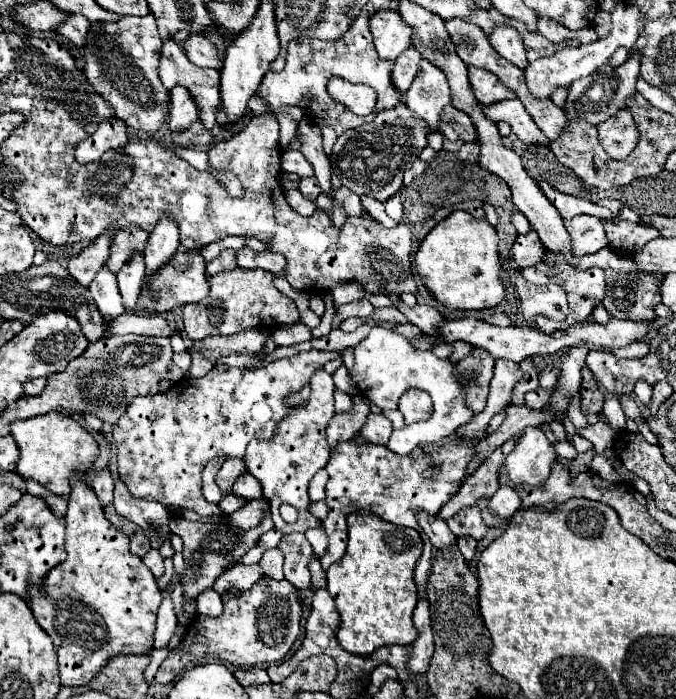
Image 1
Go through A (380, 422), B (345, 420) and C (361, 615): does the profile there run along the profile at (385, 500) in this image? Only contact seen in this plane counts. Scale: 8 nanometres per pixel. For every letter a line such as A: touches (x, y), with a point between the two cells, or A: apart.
A: touches (371, 442)
B: touches (344, 440)
C: touches (378, 516)

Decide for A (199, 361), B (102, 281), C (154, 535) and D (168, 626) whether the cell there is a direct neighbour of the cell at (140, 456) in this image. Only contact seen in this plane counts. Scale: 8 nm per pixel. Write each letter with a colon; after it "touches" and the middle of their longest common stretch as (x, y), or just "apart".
A: touches (201, 376)
B: apart
C: touches (143, 498)
D: apart

